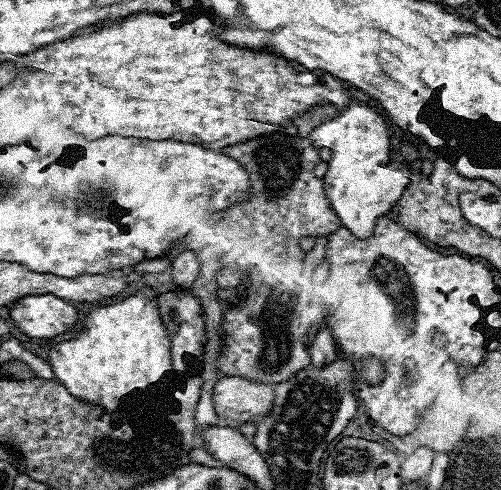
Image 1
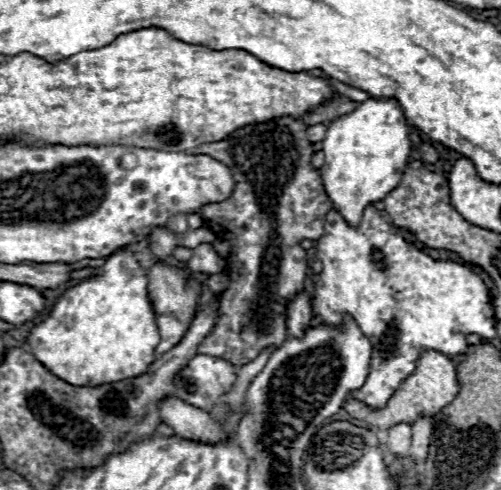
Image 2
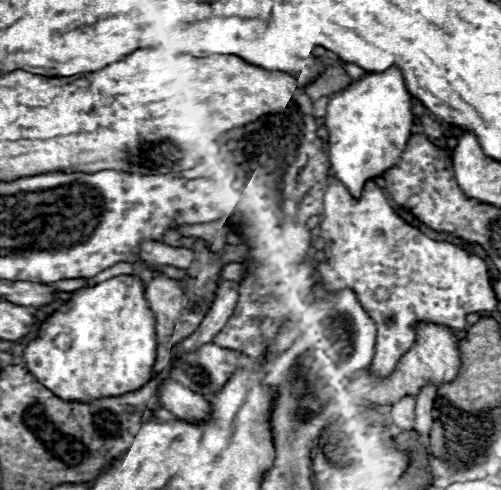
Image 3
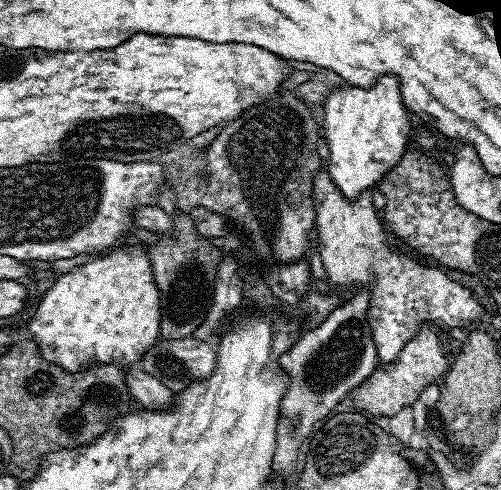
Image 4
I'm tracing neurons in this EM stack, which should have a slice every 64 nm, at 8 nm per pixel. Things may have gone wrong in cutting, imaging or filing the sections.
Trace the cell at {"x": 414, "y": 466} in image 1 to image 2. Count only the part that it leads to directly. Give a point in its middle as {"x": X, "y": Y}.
{"x": 399, "y": 437}

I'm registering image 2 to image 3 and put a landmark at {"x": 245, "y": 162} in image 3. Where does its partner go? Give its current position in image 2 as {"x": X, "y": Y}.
{"x": 257, "y": 155}

